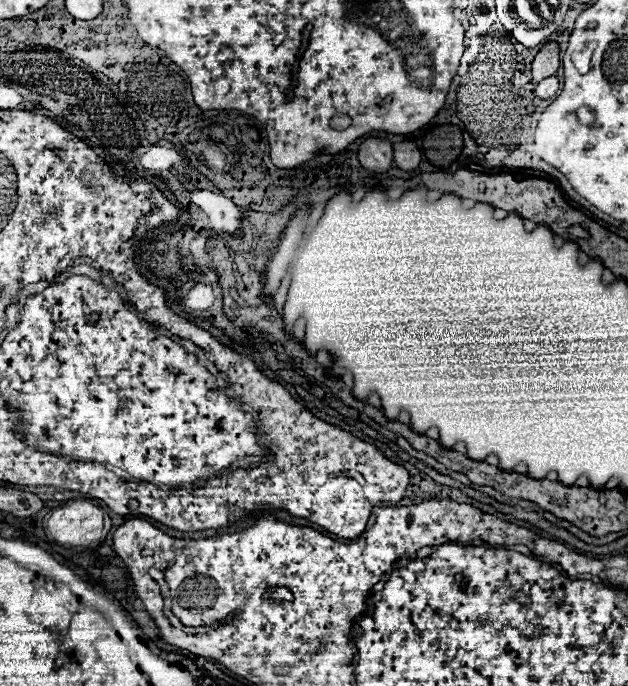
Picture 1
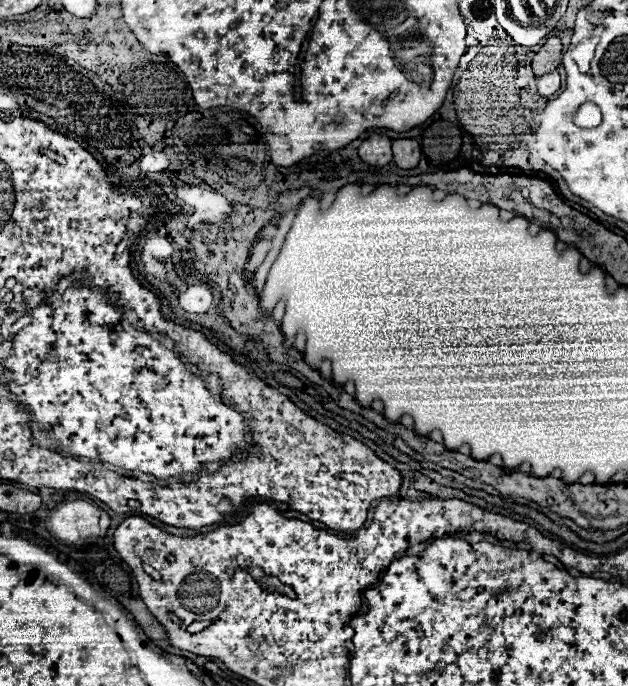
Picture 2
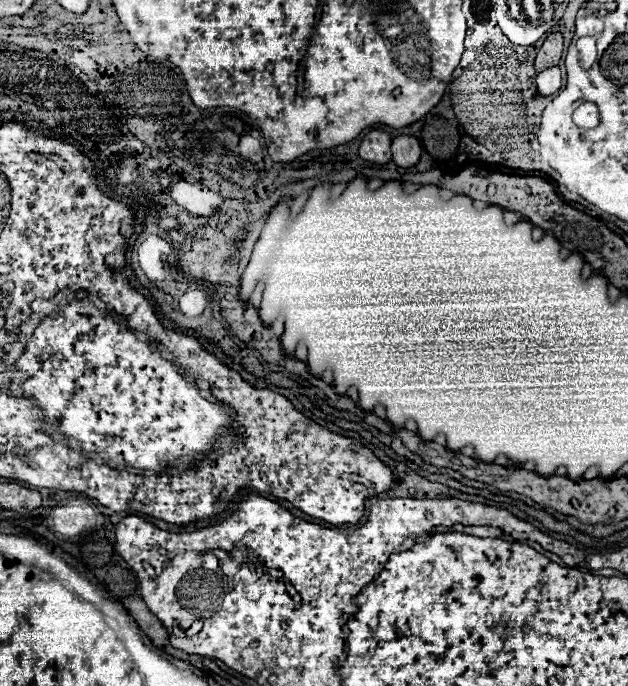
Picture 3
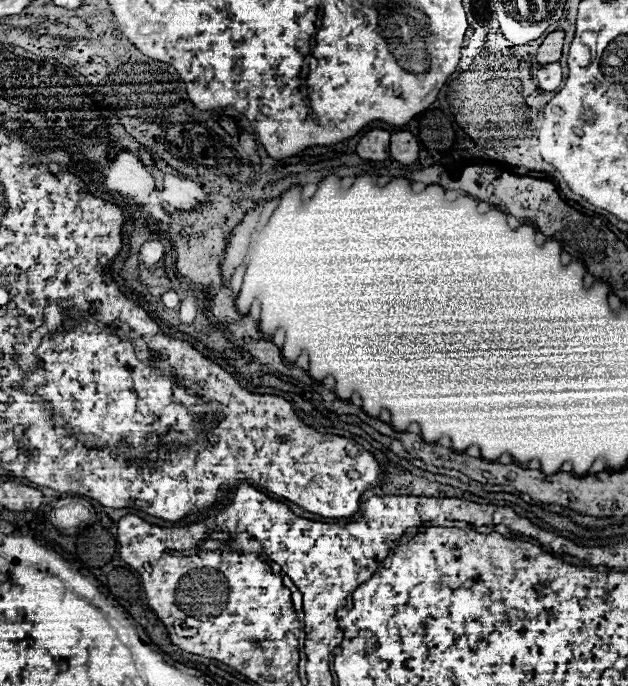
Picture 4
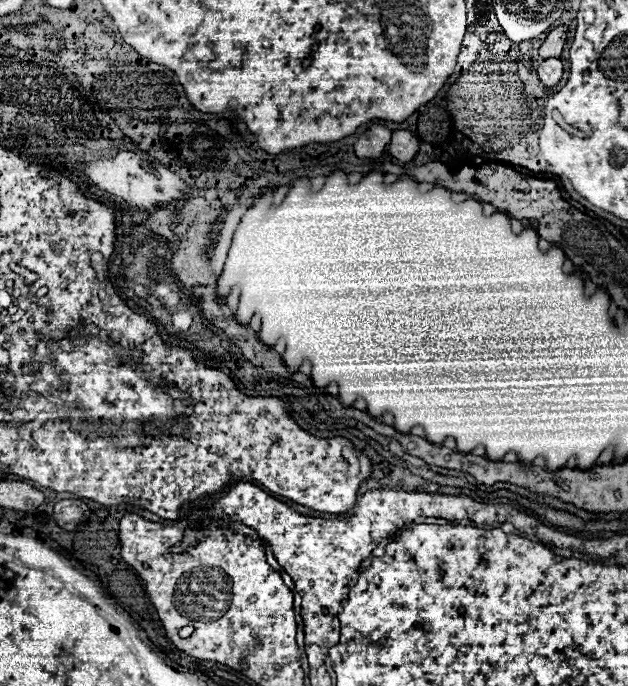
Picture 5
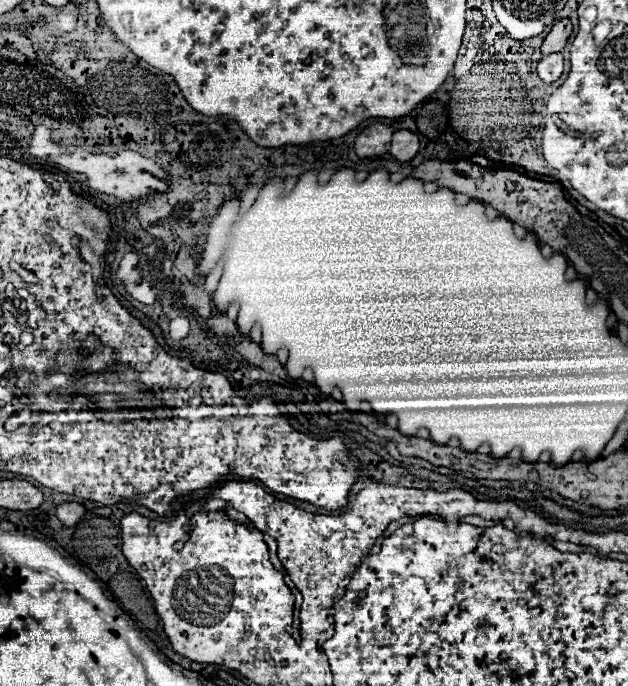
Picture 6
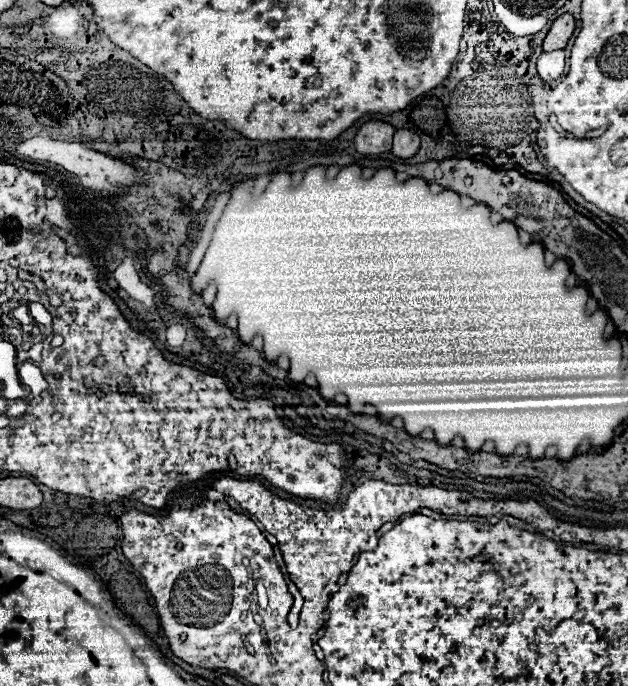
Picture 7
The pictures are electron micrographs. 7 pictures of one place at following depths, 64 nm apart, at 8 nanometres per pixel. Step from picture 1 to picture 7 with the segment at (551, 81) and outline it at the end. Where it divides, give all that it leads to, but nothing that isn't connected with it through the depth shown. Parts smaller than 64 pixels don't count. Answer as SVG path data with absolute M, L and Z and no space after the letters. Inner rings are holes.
M564 50L542 52L542 56L538 58L538 74L542 80L546 82L556 80L558 76L562 76L562 70L564 70Z

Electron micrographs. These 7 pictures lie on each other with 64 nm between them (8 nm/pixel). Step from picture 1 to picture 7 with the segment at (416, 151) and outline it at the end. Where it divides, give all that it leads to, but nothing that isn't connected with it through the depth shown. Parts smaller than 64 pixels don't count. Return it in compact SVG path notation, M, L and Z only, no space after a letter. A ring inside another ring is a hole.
M396 130L392 154L398 158L412 158L420 148L420 138L412 130Z

